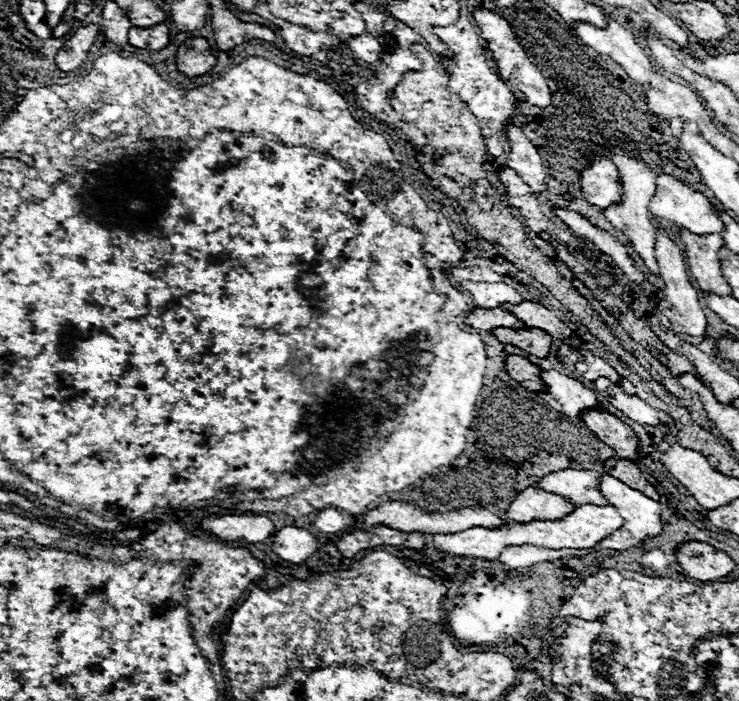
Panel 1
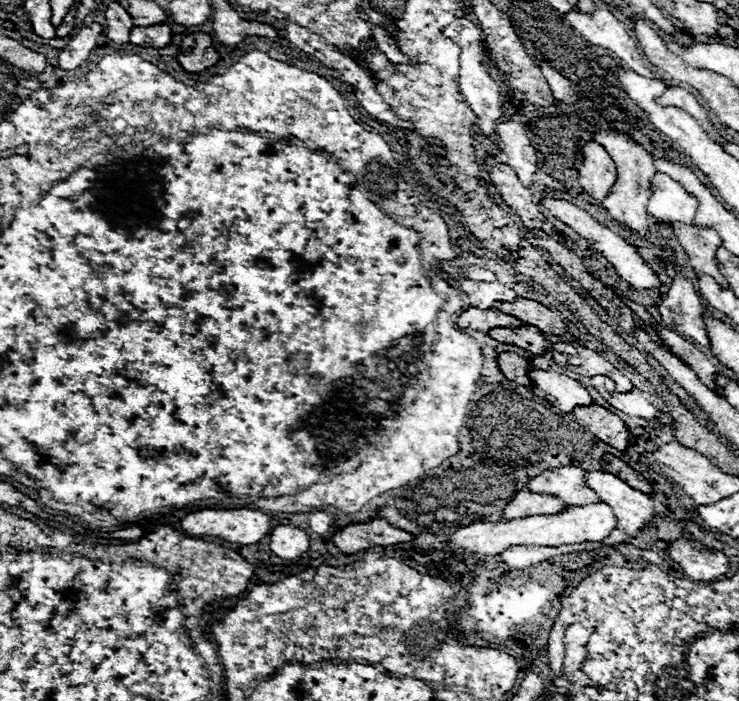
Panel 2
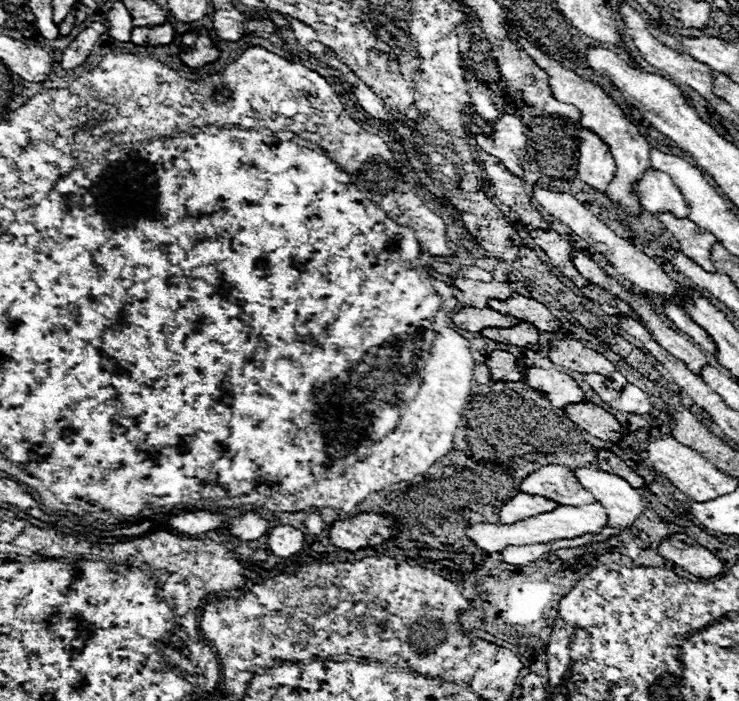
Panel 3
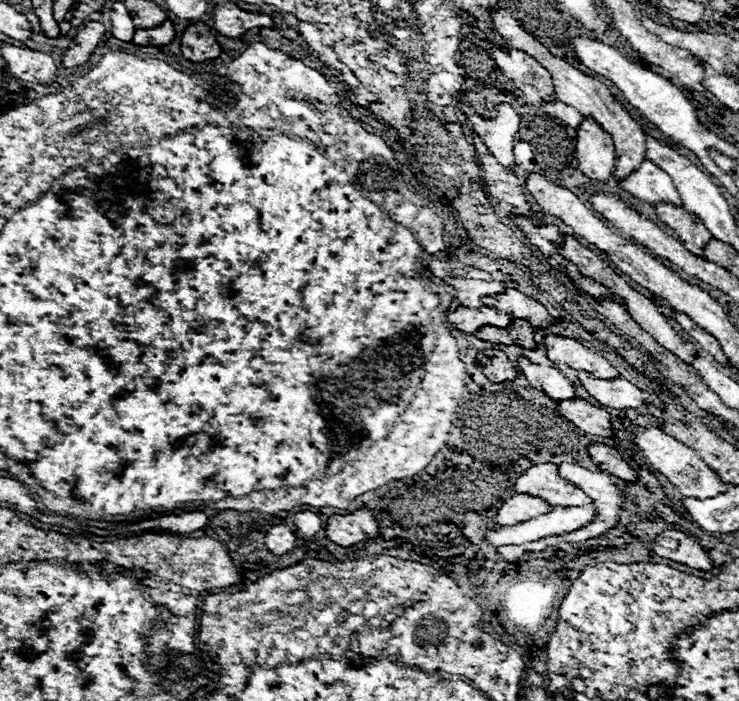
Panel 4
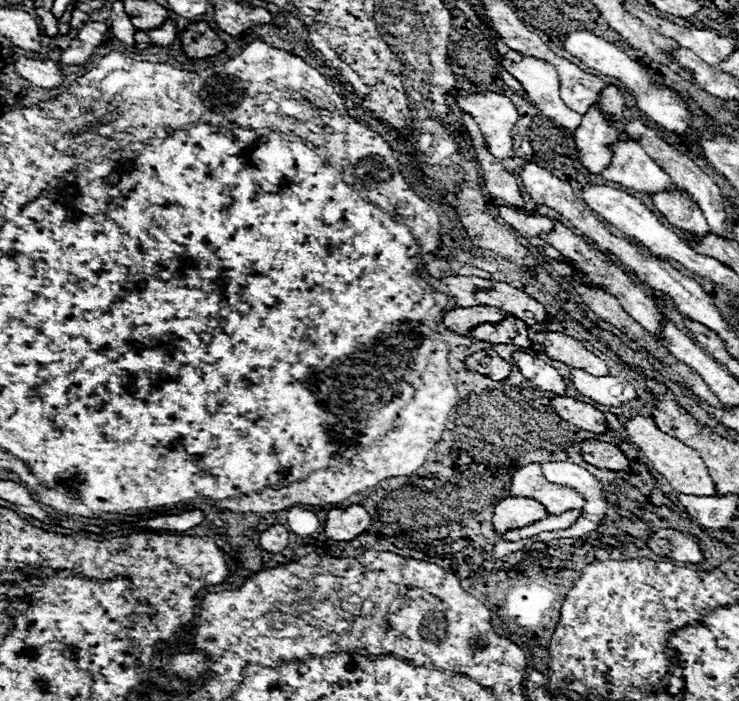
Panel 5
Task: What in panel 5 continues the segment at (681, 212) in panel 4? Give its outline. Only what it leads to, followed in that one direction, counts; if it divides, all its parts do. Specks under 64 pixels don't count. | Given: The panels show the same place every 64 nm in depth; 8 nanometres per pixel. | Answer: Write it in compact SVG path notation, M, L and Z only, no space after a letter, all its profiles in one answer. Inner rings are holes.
M674 188L672 192L656 192L652 194L654 206L666 220L688 234L694 234L696 238L706 236L710 232L708 222L704 214L700 212L698 204L692 200L692 196L680 188Z

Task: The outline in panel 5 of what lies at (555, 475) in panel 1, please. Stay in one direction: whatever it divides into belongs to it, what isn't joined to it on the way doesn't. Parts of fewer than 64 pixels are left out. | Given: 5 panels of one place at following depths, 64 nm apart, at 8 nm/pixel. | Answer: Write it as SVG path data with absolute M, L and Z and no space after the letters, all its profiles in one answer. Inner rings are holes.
M538 462L526 464L512 474L510 496L528 496L532 500L538 500L546 512L554 516L560 516L568 510L578 510L584 504L584 498L574 490L550 484L542 476Z

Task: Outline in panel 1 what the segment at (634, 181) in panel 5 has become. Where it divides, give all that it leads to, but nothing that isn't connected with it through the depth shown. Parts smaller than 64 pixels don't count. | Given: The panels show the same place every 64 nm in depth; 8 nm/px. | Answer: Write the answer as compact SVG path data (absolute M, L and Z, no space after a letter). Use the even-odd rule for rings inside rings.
M668 174L658 176L656 186L658 190L648 206L650 214L696 234L722 232L722 220L710 210L710 202L700 192L690 190Z

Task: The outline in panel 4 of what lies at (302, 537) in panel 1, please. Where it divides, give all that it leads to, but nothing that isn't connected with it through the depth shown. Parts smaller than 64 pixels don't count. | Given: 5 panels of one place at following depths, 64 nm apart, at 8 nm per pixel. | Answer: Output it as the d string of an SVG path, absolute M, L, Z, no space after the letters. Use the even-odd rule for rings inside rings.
M280 524L280 526L272 526L272 528L266 532L264 544L266 544L266 548L268 548L272 554L282 556L282 554L286 554L288 550L294 548L296 536L294 536L294 532L292 532L288 526L282 526L282 524Z

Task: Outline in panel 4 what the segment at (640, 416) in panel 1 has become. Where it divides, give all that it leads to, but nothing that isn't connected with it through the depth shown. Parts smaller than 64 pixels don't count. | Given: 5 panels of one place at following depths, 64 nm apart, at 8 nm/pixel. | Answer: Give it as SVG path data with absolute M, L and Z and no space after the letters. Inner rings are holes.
M578 372L578 380L580 380L582 388L586 388L590 392L590 396L596 398L604 406L612 406L618 410L644 406L642 390L638 390L634 384L630 384L624 378L604 380L604 378L594 378L588 372Z

